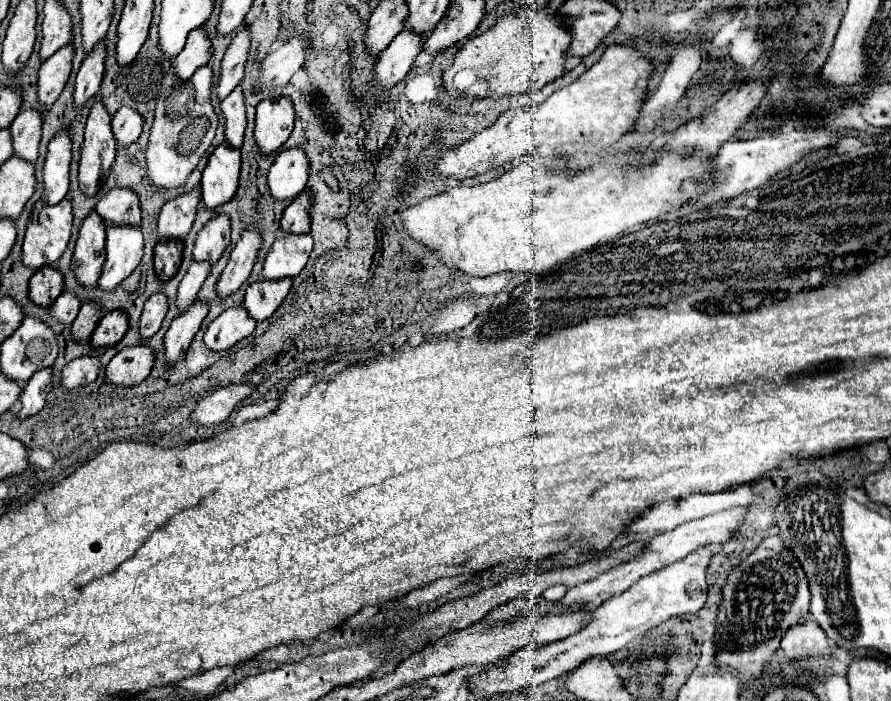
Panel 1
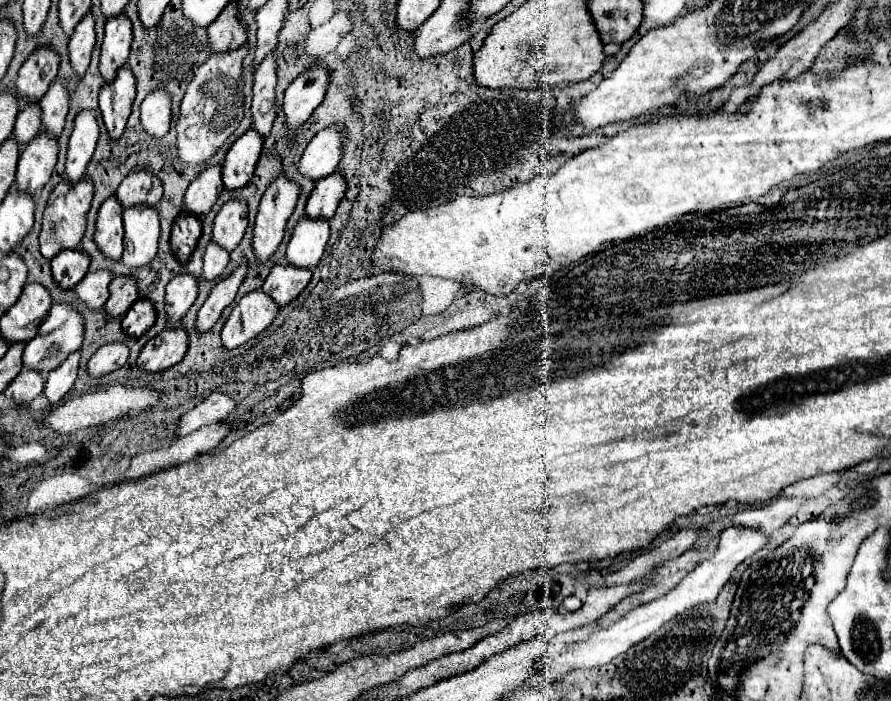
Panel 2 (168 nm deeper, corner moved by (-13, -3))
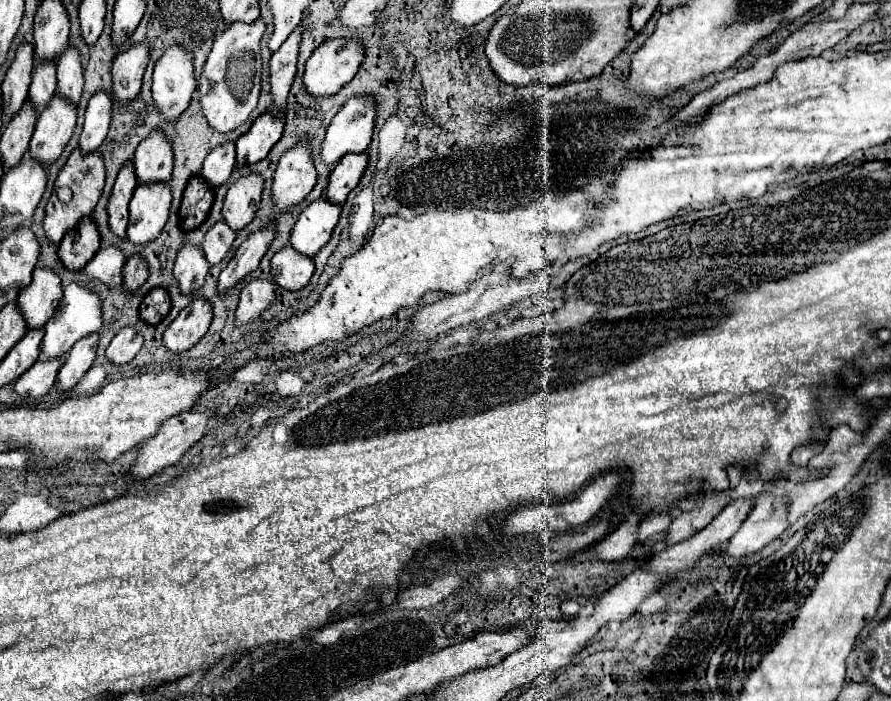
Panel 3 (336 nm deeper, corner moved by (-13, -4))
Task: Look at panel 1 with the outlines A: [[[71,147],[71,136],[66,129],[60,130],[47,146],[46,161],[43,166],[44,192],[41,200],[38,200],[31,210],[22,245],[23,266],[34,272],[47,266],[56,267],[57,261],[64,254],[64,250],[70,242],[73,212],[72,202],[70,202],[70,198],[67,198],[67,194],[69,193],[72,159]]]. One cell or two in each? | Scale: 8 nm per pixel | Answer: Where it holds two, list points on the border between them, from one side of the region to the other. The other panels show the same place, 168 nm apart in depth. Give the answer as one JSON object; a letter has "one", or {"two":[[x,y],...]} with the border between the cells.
{"A":{"two":[[66,198],[63,198],[56,204],[48,204],[41,200]]}}

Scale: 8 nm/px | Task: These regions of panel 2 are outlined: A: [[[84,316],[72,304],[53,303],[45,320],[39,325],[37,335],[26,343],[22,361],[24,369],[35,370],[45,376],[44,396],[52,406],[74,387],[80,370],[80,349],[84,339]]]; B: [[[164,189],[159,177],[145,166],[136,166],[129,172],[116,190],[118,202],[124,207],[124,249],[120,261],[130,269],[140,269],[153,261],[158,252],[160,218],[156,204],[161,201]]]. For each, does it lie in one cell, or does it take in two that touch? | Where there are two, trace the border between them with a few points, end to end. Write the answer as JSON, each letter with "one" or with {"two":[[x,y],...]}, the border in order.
{"A":{"two":[[79,350],[73,351],[46,376]]},"B":{"two":[[155,206],[140,203],[124,208]]}}

